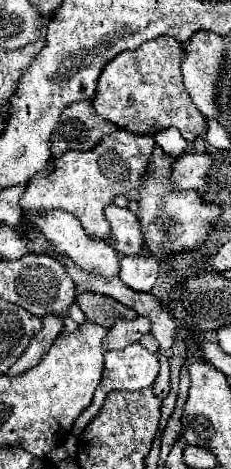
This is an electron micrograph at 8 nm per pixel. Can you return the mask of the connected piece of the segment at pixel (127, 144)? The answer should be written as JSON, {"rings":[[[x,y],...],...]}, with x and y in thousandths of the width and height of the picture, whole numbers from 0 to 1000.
{"rings":[[[502,277],[442,294],[390,324],[286,324],[260,337],[225,337],[199,362],[173,362],[87,422],[87,443],[104,448],[225,448],[268,443],[320,452],[398,507],[468,512],[476,478],[450,465],[450,439],[494,426],[494,418],[580,409],[615,397],[615,375],[632,371],[649,328],[667,316],[667,294],[649,286],[571,286],[545,277]]]}

